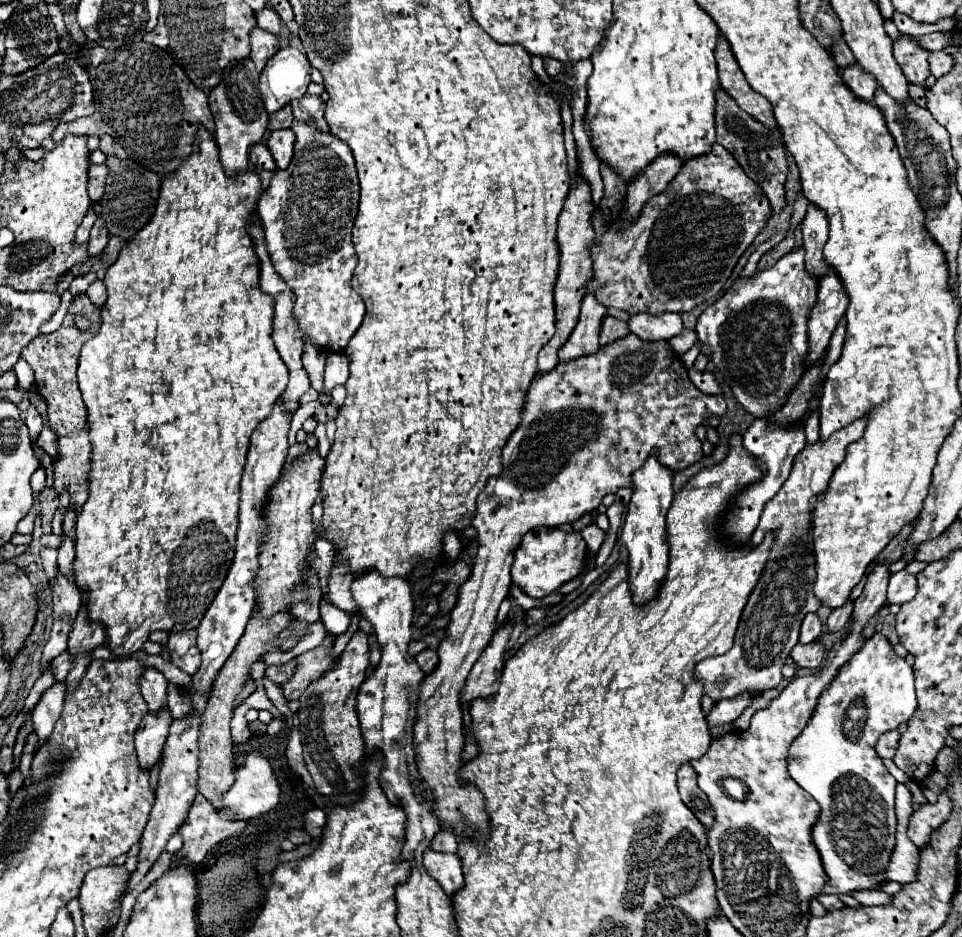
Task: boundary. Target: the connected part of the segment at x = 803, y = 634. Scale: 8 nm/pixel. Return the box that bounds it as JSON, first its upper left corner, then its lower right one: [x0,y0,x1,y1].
[800,613,822,643]

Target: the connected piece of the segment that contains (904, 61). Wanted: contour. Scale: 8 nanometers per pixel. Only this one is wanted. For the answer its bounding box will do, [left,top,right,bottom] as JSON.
[894,35,930,85]

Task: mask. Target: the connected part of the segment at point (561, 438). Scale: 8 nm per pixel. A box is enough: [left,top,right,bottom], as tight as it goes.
[414,335,726,847]

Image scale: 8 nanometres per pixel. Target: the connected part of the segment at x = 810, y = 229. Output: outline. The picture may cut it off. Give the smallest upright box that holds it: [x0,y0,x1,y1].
[802,203,828,278]

